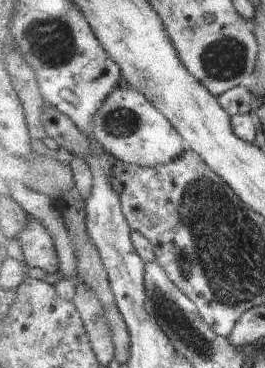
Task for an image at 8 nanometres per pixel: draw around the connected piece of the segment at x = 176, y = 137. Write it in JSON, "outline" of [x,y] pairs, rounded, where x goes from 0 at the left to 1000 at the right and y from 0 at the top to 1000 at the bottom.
{"outline":[[[449,236],[351,318],[343,367],[442,435],[487,446],[581,454],[626,448],[713,405],[664,342],[536,247],[506,236]]]}

